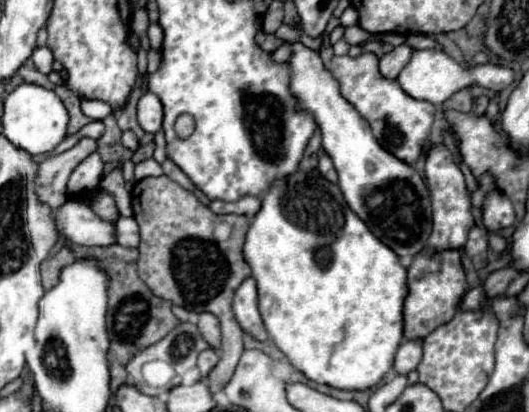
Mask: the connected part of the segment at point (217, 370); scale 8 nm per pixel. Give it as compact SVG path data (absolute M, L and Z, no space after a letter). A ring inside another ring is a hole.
M168 176L144 178L132 188L134 218L140 226L140 258L138 276L152 290L152 294L170 300L176 306L194 312L212 312L222 326L220 360L208 374L210 392L222 390L244 352L242 328L232 314L234 290L250 276L250 266L244 260L242 246L250 220L246 216L218 216L204 206L192 192ZM228 224L230 234L226 240L216 236L216 226Z

